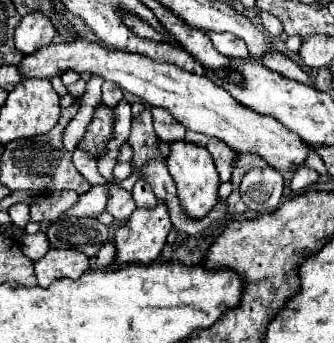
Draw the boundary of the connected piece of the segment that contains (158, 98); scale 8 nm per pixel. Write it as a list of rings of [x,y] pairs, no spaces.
[[[76,39],[72,43],[60,43],[60,45],[52,43],[48,47],[42,47],[36,53],[26,55],[20,67],[24,77],[42,77],[42,79],[50,79],[66,71],[76,73],[86,71],[98,75],[106,81],[116,83],[124,91],[142,97],[152,107],[168,109],[174,115],[174,119],[178,119],[186,129],[218,137],[220,141],[228,143],[234,151],[256,153],[264,157],[270,167],[278,171],[296,171],[298,167],[304,167],[306,155],[310,153],[310,145],[298,139],[298,135],[294,135],[290,129],[282,127],[282,123],[278,123],[274,117],[258,115],[242,107],[238,101],[226,95],[222,87],[210,83],[206,77],[182,71],[170,63],[160,63],[138,53],[112,51],[98,43]]]

